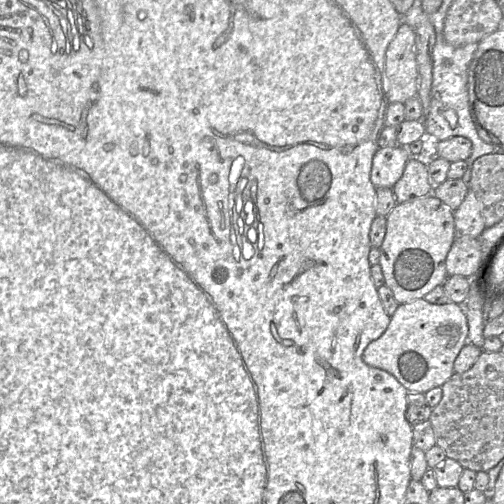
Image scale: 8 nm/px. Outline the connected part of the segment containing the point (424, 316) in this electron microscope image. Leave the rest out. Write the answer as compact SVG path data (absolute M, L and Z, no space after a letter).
M423 298L400 304L390 317L386 331L370 342L363 352L366 364L387 371L405 387L407 392L426 393L435 387L442 387L454 374L454 362L462 347L468 342L468 323L459 304L433 304Z

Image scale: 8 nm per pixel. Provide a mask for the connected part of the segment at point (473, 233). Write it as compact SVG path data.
M474 192L468 193L461 205L454 210L454 226L457 236L479 238L486 226L480 210L480 203Z

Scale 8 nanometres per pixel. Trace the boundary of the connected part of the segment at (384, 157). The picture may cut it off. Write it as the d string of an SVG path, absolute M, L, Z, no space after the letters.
M401 146L379 148L373 156L371 182L377 188L392 188L401 178L409 153Z

